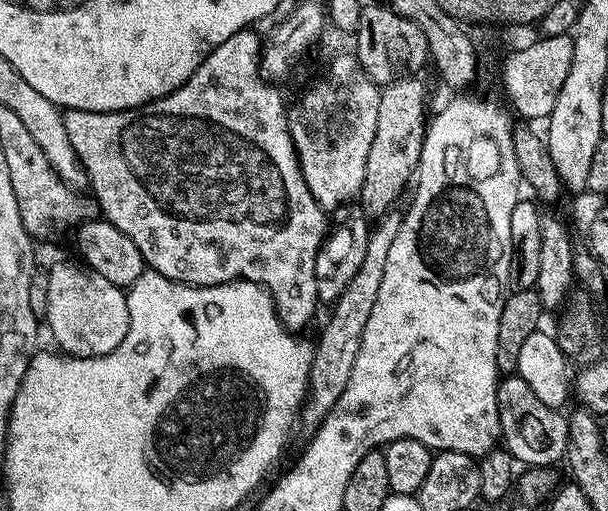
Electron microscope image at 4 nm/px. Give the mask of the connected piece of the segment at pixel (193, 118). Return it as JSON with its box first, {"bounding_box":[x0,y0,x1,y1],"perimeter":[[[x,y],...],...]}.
{"bounding_box":[63,27,329,331],"perimeter":[[[248,27],[237,31],[237,35],[229,35],[221,47],[217,47],[189,75],[189,79],[181,87],[177,87],[169,95],[151,101],[136,109],[122,109],[116,113],[94,113],[80,109],[68,109],[63,113],[65,132],[69,135],[69,143],[73,143],[73,151],[77,151],[77,159],[87,176],[87,185],[95,198],[98,212],[113,227],[125,231],[133,243],[137,243],[137,251],[141,251],[144,262],[154,272],[165,275],[170,281],[179,281],[182,285],[223,285],[227,281],[252,281],[261,285],[271,296],[271,301],[279,313],[279,322],[292,331],[303,331],[311,321],[315,308],[321,305],[317,295],[317,279],[315,264],[319,248],[329,232],[329,217],[322,207],[313,199],[309,187],[303,178],[299,160],[293,147],[293,139],[287,126],[288,106],[283,105],[283,97],[276,86],[264,77],[261,68],[263,41],[254,28]]]}

